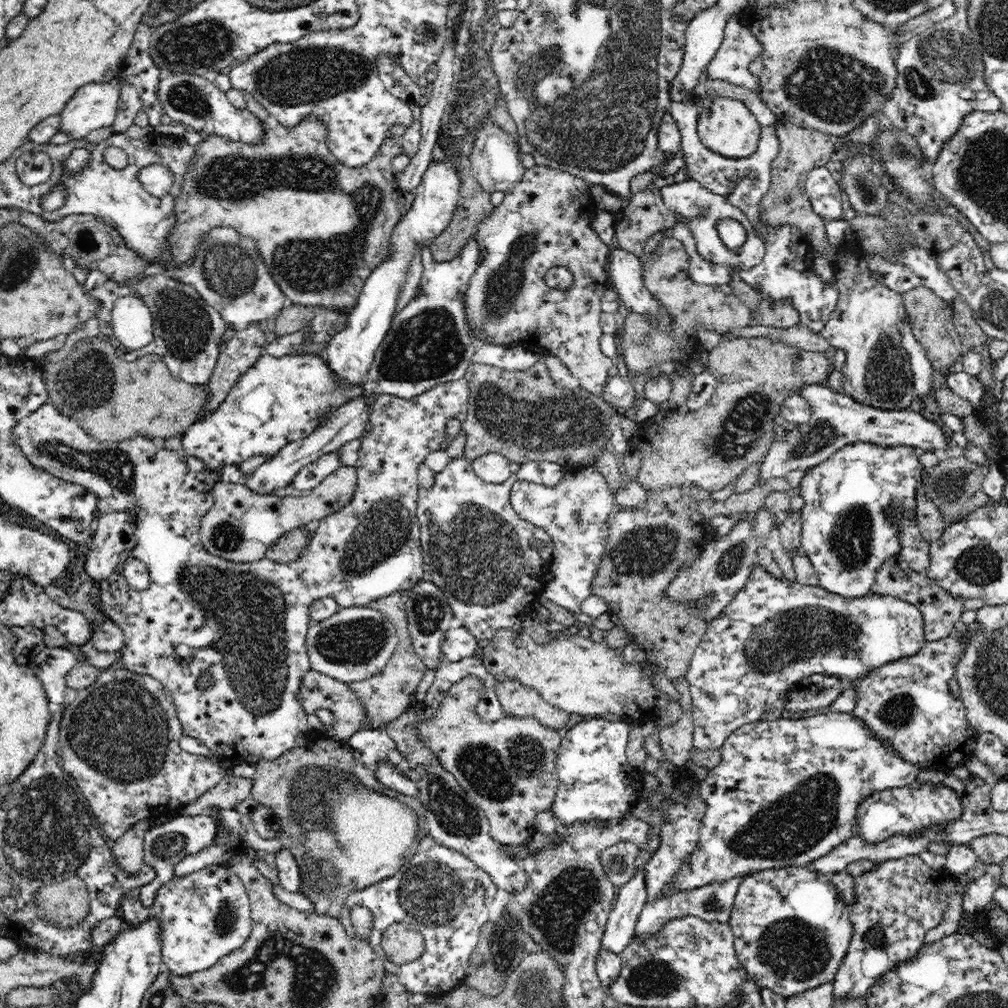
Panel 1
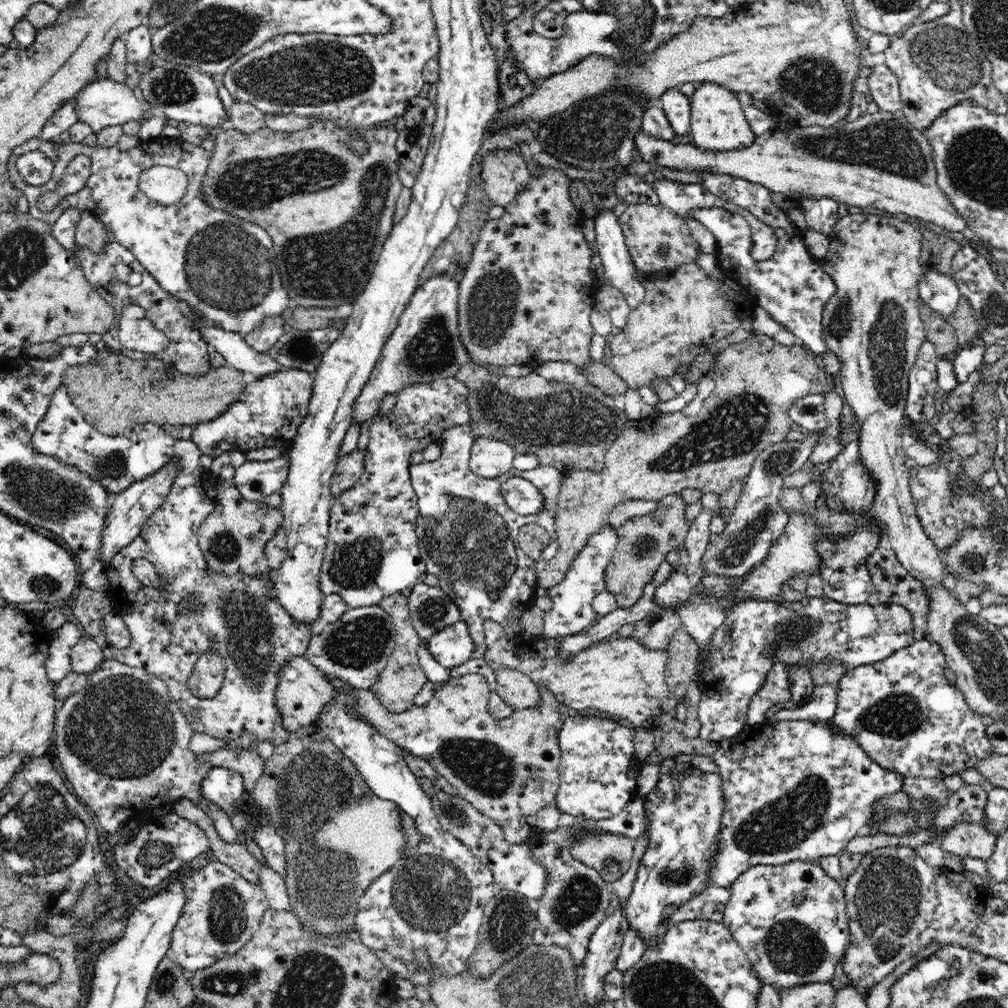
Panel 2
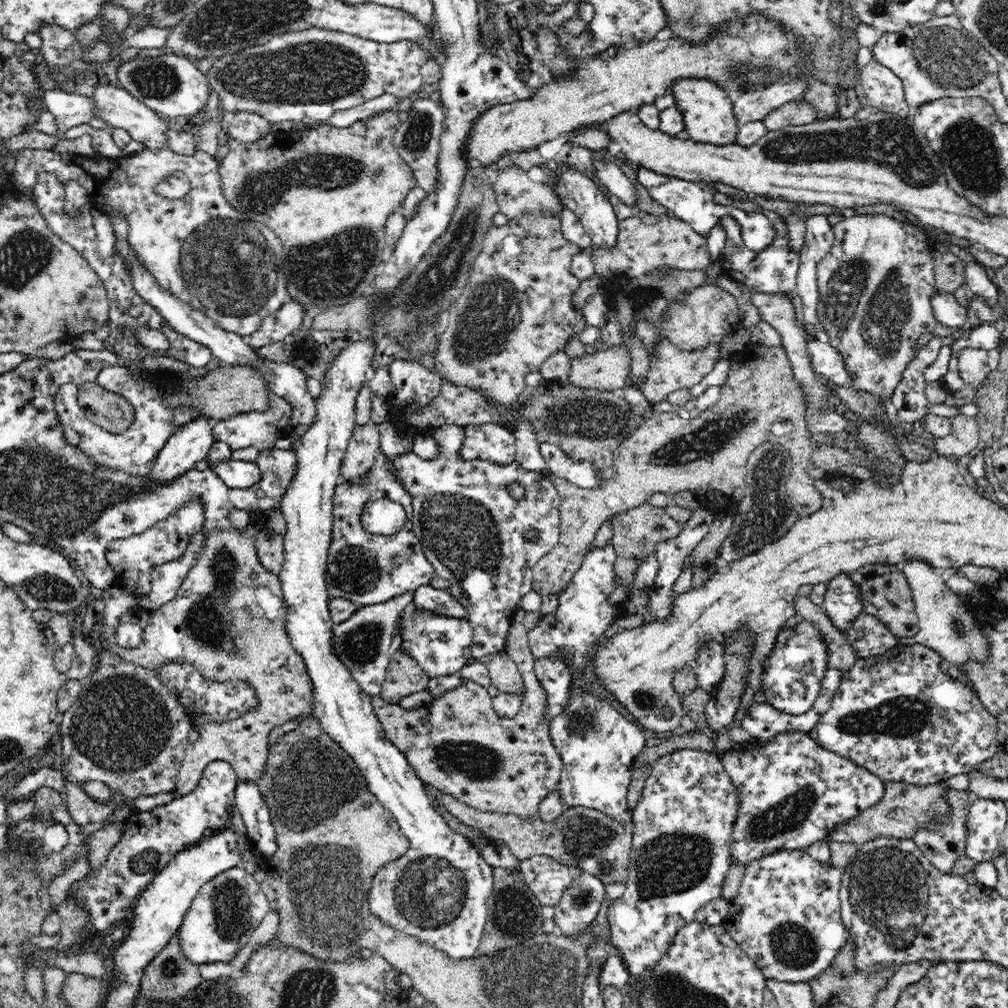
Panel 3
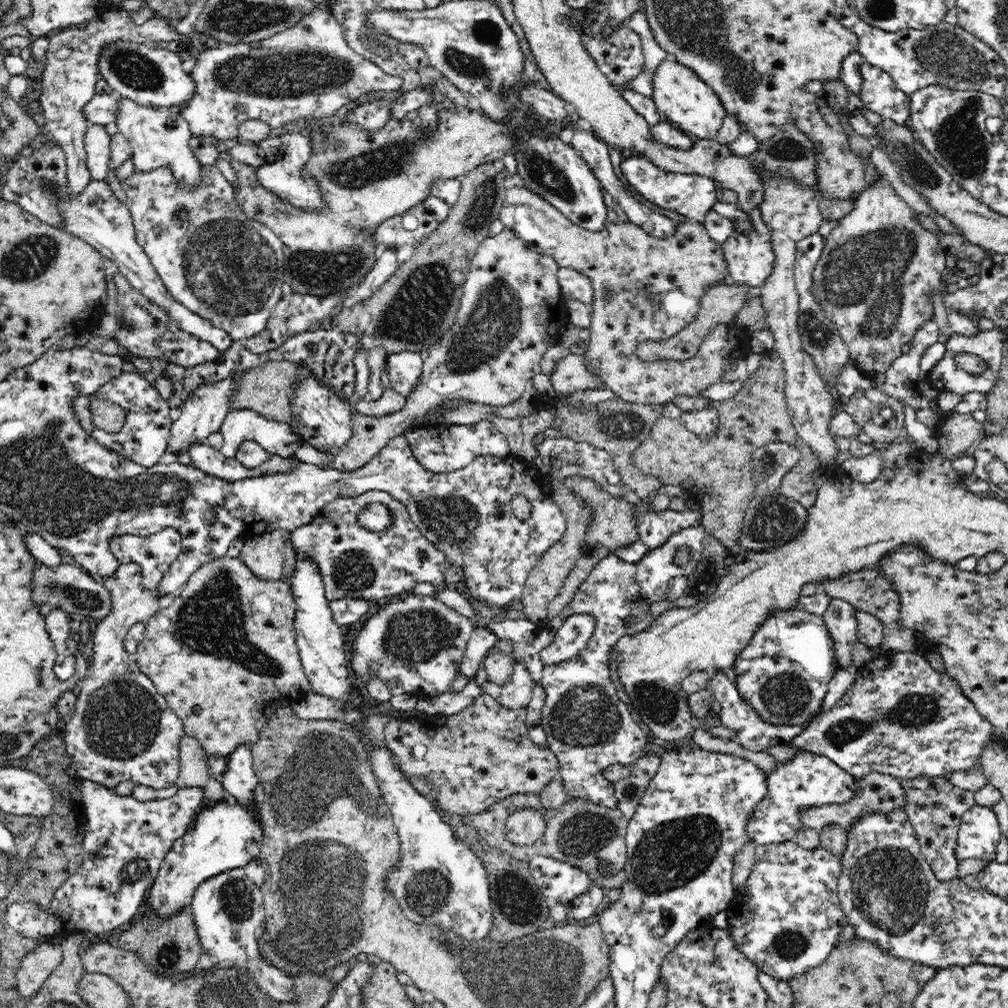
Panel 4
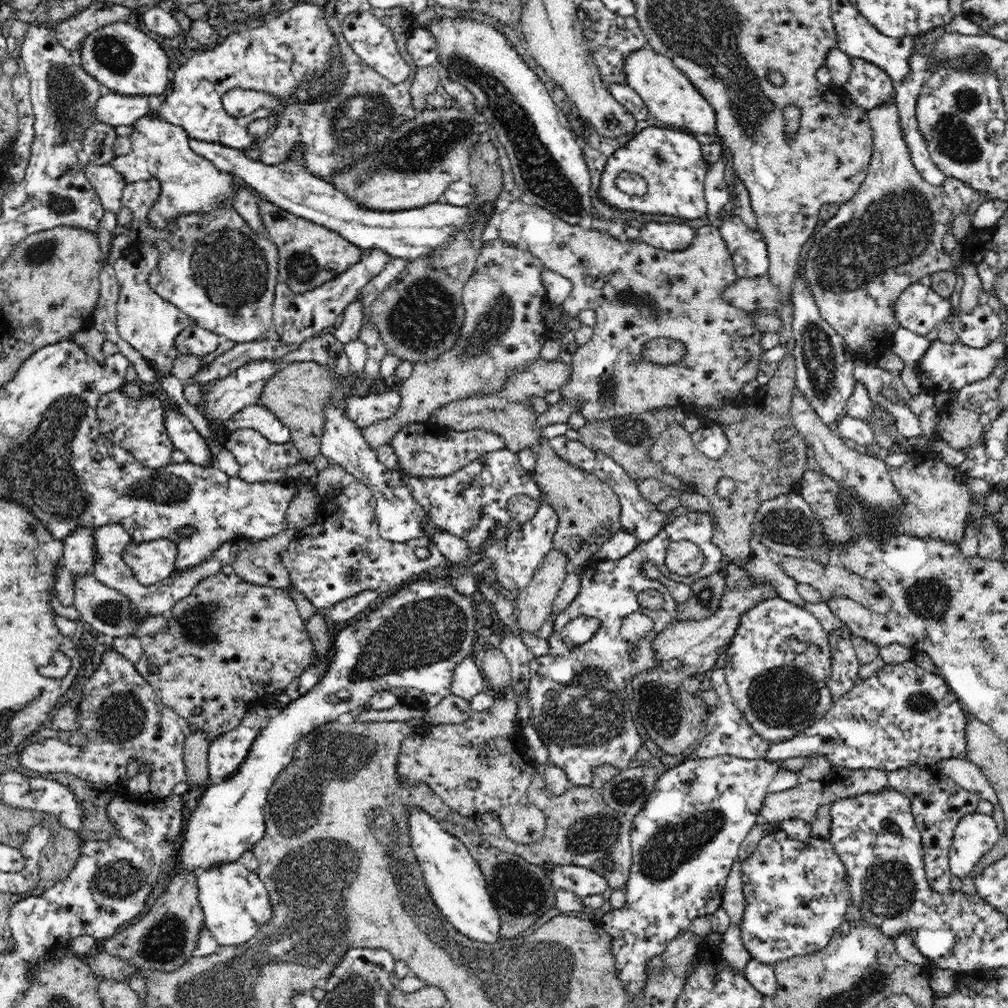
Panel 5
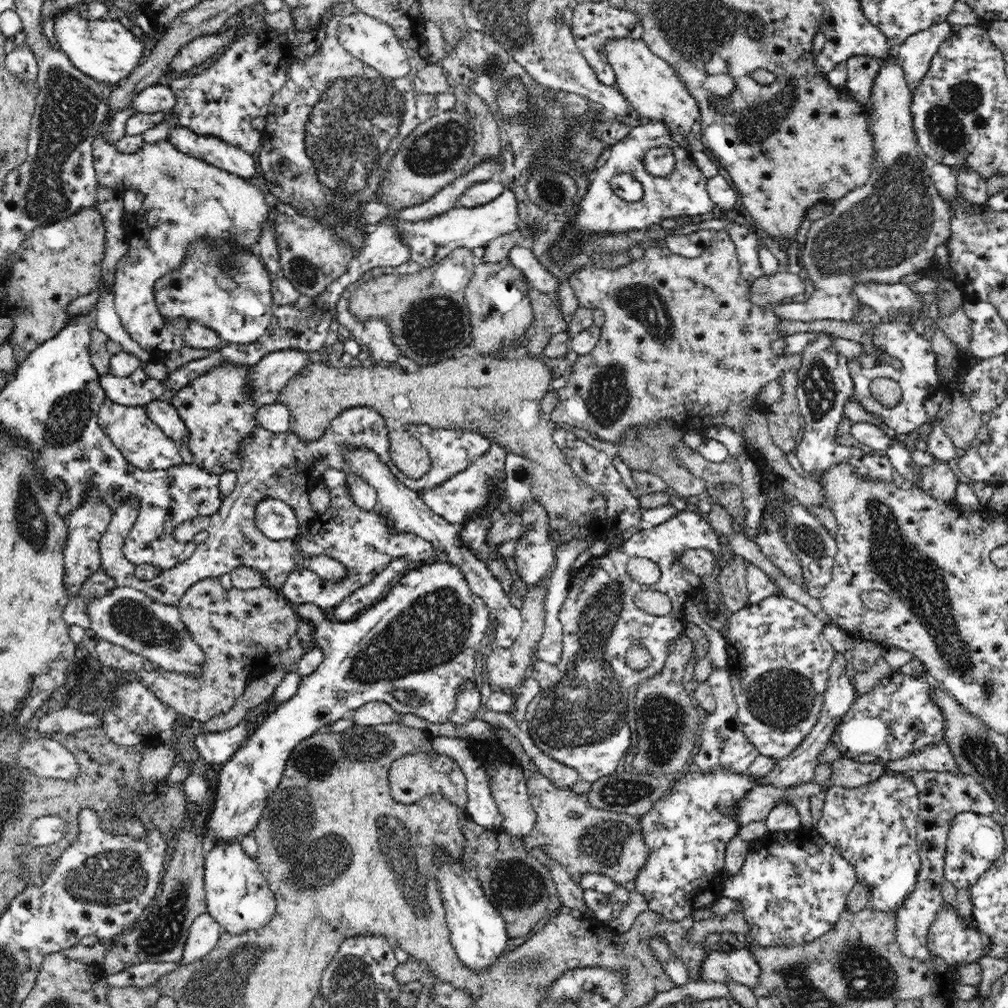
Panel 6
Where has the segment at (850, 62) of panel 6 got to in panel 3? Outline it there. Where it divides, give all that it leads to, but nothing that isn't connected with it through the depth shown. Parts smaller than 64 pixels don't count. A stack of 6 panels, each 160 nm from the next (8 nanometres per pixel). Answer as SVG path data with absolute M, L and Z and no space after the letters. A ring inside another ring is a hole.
M872 59L861 68L861 84L866 102L879 111L912 117L913 111L905 102L902 81L890 68Z

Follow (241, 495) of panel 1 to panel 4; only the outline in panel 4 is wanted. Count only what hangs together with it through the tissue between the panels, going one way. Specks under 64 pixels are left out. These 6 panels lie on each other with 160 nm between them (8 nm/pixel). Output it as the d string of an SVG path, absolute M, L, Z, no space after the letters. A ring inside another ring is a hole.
M504 228L500 234L485 238L471 260L456 321L436 344L430 346L427 358L423 361L419 387L406 398L404 406L392 414L370 417L353 409L352 432L344 448L340 448L340 452L332 457L329 467L340 472L358 470L368 464L392 437L406 434L407 430L414 426L412 420L428 416L432 410L446 402L462 399L468 403L508 406L518 401L532 377L541 373L541 360L548 347L558 344L558 338L570 324L558 272L559 262L556 262L555 258L550 254L531 250L526 241L510 228ZM222 556L192 572L180 594L145 623L144 638L135 652L136 662L180 717L186 735L196 738L207 756L226 757L239 747L254 747L276 712L310 692L293 630L295 607L286 580L264 580L243 563L242 557ZM194 706L201 708L197 715Z

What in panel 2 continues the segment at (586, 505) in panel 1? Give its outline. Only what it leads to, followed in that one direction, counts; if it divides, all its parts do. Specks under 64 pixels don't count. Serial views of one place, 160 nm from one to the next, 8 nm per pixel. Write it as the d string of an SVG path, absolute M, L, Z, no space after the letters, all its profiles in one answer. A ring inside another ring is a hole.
M510 477L503 482L501 495L518 515L538 515L548 510L546 496L531 481L522 477ZM606 522L577 550L576 557L569 565L564 580L547 589L546 594L551 599L552 608L543 616L544 631L542 637L574 636L584 632L588 626L590 627L590 623L595 617L592 610L592 598L605 591L605 572L618 541L617 531Z

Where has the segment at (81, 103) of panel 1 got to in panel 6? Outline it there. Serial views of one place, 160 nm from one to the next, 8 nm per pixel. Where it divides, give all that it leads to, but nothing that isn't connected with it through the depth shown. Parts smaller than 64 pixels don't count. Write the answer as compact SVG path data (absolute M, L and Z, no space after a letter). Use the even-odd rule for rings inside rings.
M104 122L92 143L97 184L120 193L139 189L145 196L133 222L124 226L128 250L116 266L115 312L125 332L140 348L151 354L160 352L160 356L168 356L168 352L181 349L187 321L184 318L168 321L168 317L160 313L155 301L158 278L178 268L188 245L205 235L210 241L218 237L234 237L234 241L247 250L256 252L260 230L268 222L268 205L258 186L205 160L180 152L178 145L168 137L153 144L144 142L136 152L124 154L106 141L103 134L106 128Z

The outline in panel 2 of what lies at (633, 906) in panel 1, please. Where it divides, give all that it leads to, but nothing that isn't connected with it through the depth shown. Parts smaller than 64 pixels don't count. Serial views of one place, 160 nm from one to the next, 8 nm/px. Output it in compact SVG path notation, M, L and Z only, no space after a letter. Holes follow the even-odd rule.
M621 902L619 907L619 910L606 916L596 927L587 946L587 956L581 971L583 978L579 987L588 1005L600 999L606 999L604 996L605 974L615 968L624 935L629 929L627 918L621 913Z

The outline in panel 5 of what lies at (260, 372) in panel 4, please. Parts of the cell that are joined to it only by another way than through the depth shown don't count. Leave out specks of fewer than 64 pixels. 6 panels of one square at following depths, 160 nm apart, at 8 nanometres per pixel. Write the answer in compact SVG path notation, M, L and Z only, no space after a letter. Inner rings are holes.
M312 361L284 363L266 381L257 404L268 408L272 414L276 415L276 418L287 425L290 429L291 443L300 451L303 460L310 462L320 454L321 425L325 422L321 410L328 404L328 401L341 398L344 402L346 398L356 395L355 378L347 377L343 378L343 381L342 389L350 387L348 392L340 390L341 384L338 382L338 377L324 365Z

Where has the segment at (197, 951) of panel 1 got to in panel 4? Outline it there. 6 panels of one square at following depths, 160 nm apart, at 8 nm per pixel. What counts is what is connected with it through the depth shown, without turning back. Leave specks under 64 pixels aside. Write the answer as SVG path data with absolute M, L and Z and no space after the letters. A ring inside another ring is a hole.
M243 868L222 872L200 884L194 891L190 905L197 940L206 956L214 959L214 963L220 967L241 970L273 1000L288 1001L293 997L291 977L267 965L263 957L259 956L258 933L267 913L263 892L248 879Z

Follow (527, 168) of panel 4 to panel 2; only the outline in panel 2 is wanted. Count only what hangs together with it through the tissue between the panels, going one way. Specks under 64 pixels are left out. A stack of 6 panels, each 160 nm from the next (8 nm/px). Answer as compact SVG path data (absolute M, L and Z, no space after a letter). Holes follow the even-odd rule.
M600 208L595 216L594 228L597 252L600 253L604 266L604 285L612 285L621 295L624 295L631 309L638 308L638 305L645 298L645 286L641 276L639 276L639 270L636 269L636 265L634 265L632 257L630 257L618 218L610 209Z

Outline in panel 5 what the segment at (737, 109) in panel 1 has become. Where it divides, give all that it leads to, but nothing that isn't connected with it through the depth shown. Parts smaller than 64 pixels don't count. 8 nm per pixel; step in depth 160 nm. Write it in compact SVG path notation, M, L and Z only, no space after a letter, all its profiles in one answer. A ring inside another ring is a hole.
M642 48L626 58L625 71L626 84L640 95L649 110L649 116L654 116L667 127L674 126L674 129L688 128L690 133L714 134L714 128L717 127L715 109L670 58Z

